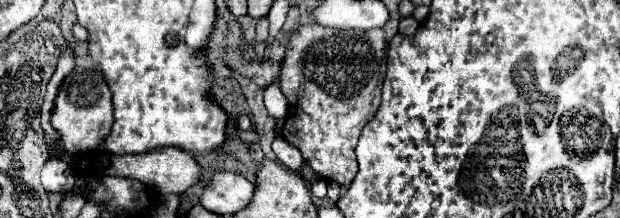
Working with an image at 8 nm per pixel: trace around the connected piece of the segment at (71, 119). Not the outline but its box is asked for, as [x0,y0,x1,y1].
[50,66,112,154]

